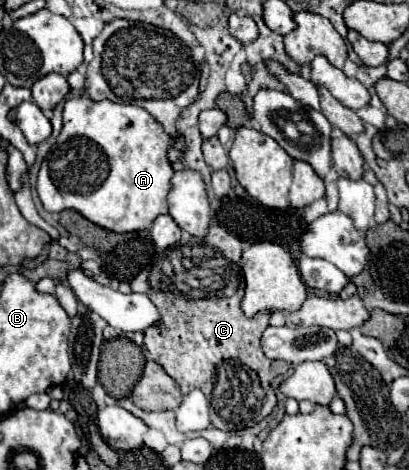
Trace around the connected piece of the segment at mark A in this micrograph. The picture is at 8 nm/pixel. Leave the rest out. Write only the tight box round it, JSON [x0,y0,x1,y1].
[38,95,184,233]

